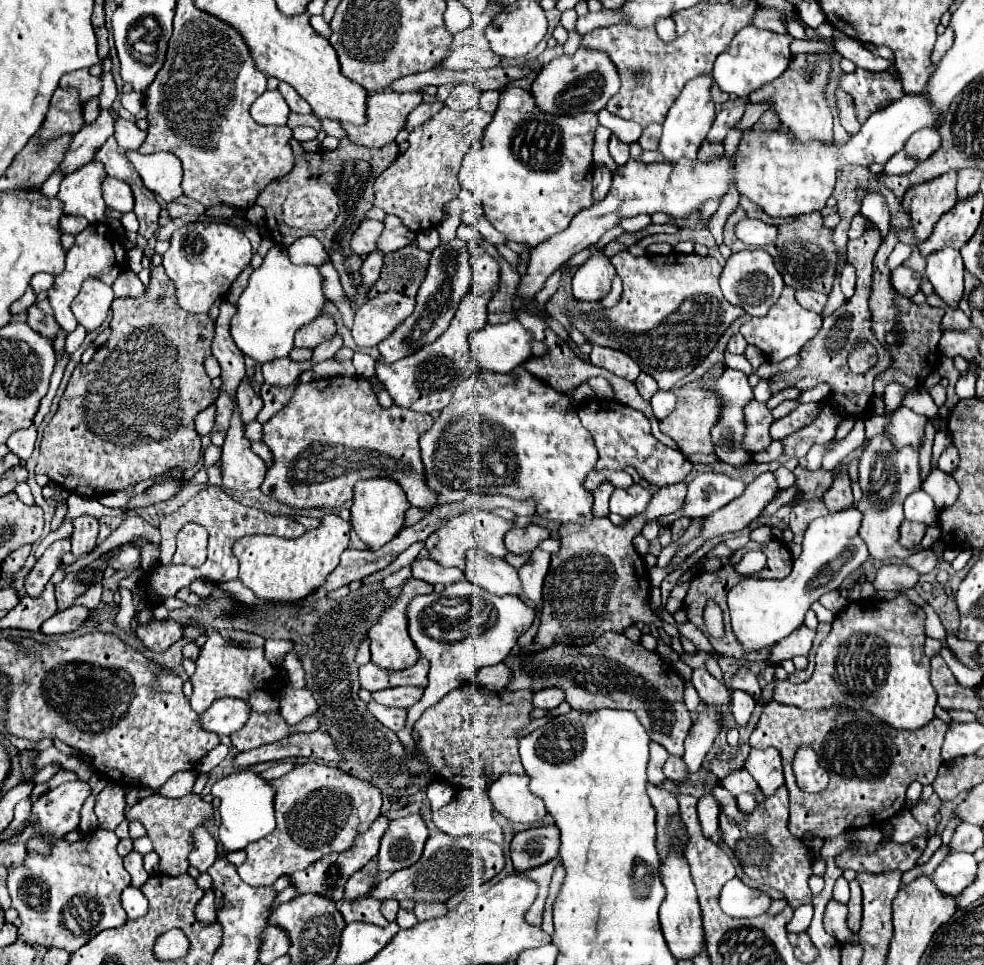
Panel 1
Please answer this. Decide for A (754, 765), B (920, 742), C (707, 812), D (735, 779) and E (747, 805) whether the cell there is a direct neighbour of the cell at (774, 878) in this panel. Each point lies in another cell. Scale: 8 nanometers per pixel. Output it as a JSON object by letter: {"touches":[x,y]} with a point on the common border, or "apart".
{"A":{"touches":[775,791]},"B":{"touches":[788,816]},"C":{"touches":[718,809]},"D":{"touches":[727,790]},"E":{"touches":[742,810]}}

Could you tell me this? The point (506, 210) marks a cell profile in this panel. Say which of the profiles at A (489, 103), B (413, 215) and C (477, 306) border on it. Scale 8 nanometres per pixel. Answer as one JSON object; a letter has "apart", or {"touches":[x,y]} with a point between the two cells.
{"A":{"touches":[498,102]},"B":{"touches":[460,168]},"C":"apart"}

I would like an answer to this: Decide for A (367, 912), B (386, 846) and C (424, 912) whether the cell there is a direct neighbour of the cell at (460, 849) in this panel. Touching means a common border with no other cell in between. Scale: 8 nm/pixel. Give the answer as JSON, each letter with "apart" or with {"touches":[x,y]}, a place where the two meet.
{"A":{"touches":[375,897]},"B":{"touches":[412,864]},"C":{"touches":[430,902]}}

